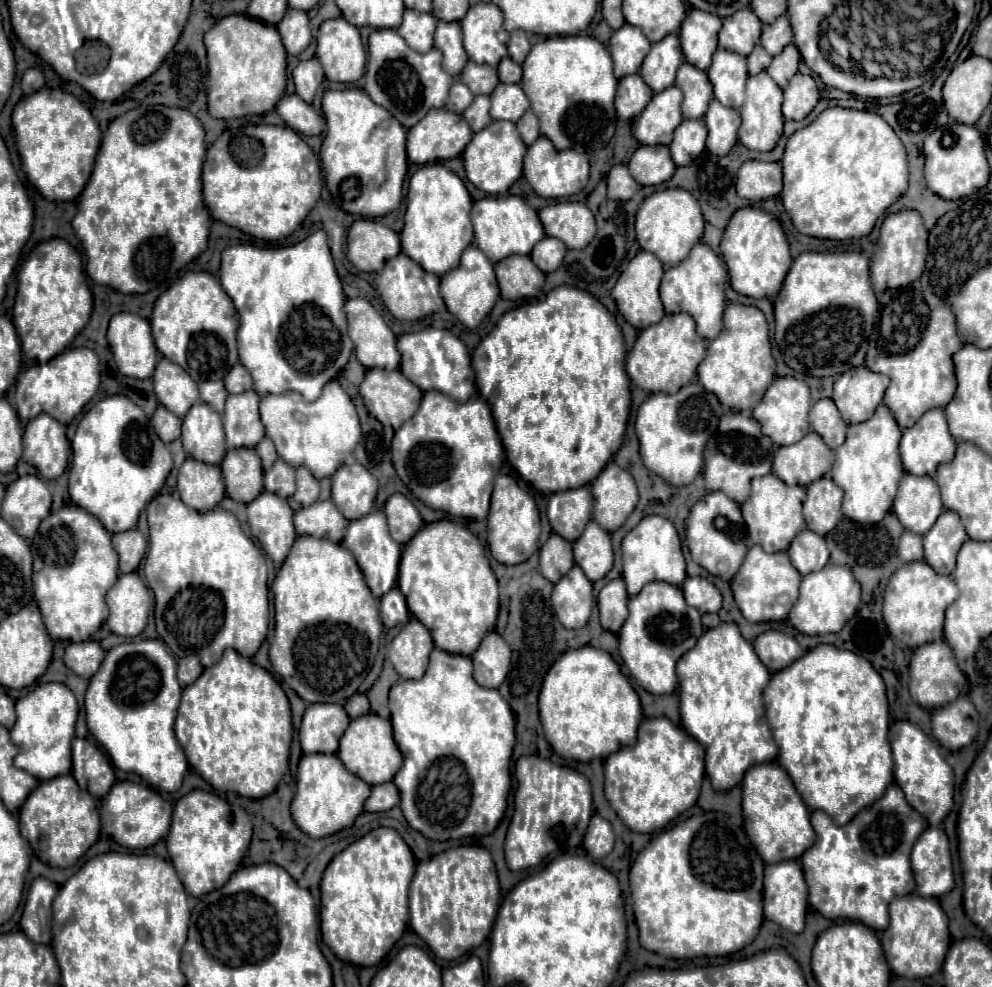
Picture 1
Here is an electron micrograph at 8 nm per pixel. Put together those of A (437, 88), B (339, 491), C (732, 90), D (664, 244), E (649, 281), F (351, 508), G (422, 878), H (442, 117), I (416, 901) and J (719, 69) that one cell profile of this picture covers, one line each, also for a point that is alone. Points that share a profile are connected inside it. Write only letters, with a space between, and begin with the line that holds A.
A
B F
C J
D
E
G I
H

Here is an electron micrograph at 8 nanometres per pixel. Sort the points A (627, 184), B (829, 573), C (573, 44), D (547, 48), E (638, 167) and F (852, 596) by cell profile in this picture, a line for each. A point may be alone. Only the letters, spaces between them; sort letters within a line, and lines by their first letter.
A
B F
C D
E

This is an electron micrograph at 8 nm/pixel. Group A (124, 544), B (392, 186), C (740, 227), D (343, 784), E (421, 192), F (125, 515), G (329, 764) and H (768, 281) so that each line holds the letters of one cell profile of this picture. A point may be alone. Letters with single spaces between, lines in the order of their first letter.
A
B
C H
D G
E
F

